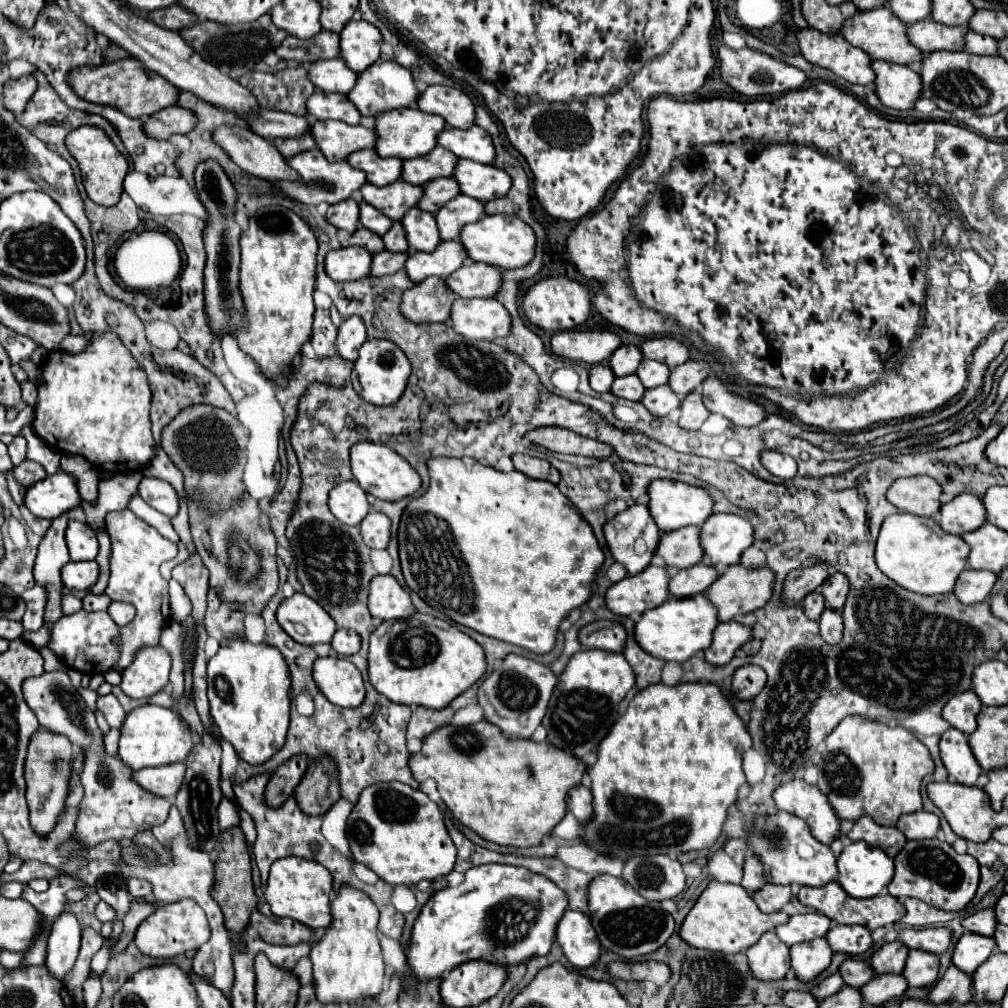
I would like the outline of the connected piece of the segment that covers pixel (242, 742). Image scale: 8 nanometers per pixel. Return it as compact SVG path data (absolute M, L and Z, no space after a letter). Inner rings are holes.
M229 639L229 647L221 647L219 653L207 663L207 683L211 719L217 725L221 737L229 741L237 755L249 765L267 763L285 745L285 735L289 727L291 679L283 655L275 647L269 647L265 643L253 645L245 639Z

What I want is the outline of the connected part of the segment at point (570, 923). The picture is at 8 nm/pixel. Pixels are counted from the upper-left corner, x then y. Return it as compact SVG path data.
M565 911L557 925L557 943L571 965L579 969L593 965L601 955L601 945L591 925L591 917L583 911Z

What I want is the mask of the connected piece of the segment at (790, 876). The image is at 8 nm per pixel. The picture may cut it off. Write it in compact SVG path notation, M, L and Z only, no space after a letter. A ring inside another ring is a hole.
M777 811L773 815L757 817L749 831L749 847L763 861L769 883L775 885L807 885L807 887L823 887L831 881L837 881L837 865L835 855L829 847L817 843L817 839L809 833L809 827L803 819L789 815L785 811Z

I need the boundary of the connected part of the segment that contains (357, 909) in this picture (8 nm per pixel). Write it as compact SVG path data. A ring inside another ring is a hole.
M343 883L331 901L331 915L331 925L309 955L313 963L313 981L319 1001L355 1003L379 995L385 979L385 965L377 939L377 907L367 893Z

